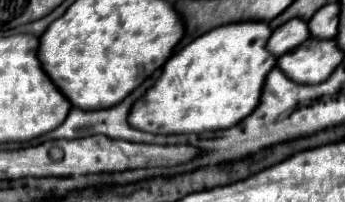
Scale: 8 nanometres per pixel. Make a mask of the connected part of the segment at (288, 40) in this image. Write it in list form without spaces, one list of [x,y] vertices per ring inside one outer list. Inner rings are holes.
[[[291,19],[273,31],[273,35],[267,41],[267,51],[273,53],[275,57],[279,57],[279,55],[295,49],[297,45],[301,45],[307,37],[309,37],[307,23],[301,19]]]

